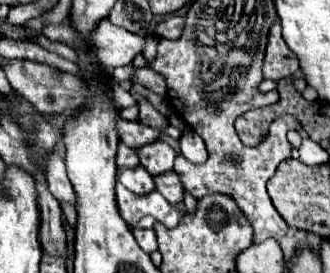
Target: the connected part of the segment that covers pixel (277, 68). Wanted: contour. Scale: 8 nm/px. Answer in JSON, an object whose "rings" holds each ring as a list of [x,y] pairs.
{"rings":[[[276,22],[268,34],[268,46],[266,46],[266,58],[264,58],[264,78],[278,82],[282,78],[292,76],[296,70],[298,70],[298,58],[286,46],[282,38],[280,22]]]}

